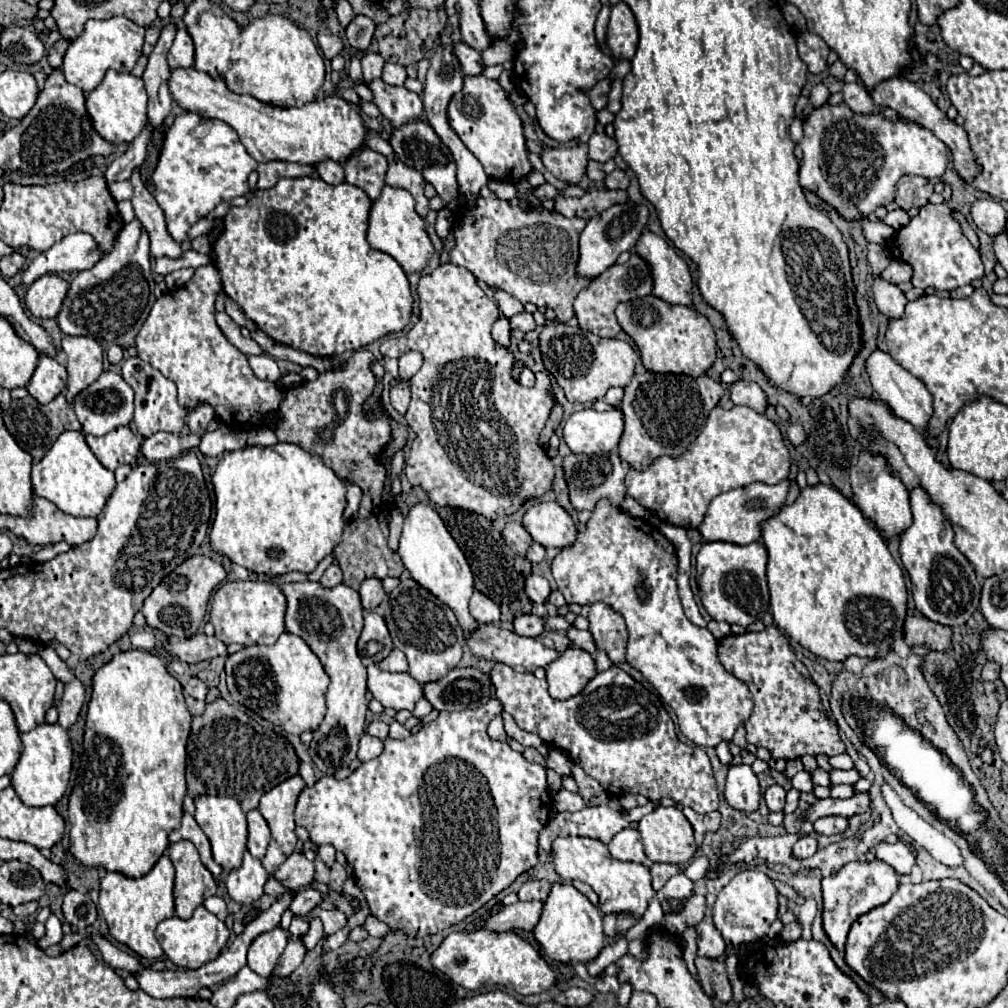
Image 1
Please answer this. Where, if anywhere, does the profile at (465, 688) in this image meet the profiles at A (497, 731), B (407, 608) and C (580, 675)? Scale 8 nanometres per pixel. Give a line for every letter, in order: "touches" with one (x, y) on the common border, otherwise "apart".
A: apart
B: touches (441, 677)
C: apart

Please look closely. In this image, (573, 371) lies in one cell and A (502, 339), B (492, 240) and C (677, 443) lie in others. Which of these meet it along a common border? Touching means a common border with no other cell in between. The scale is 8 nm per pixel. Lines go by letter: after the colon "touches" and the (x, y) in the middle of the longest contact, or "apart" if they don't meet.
A: apart
B: touches (565, 321)
C: touches (629, 381)

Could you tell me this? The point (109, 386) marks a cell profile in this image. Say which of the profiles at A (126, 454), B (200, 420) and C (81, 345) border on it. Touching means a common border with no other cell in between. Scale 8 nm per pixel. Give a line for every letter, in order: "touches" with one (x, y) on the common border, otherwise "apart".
A: touches (108, 432)
B: apart
C: touches (86, 386)

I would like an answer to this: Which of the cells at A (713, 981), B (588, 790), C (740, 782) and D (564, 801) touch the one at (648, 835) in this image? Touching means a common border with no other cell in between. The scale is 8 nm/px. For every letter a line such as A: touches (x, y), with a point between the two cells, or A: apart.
A: apart
B: apart
C: apart
D: apart

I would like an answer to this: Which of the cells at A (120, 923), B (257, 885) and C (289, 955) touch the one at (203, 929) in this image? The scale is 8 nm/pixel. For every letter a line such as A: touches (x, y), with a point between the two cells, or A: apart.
A: touches (156, 936)
B: apart
C: apart

